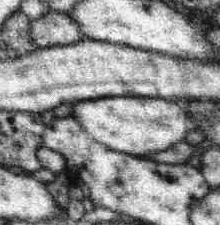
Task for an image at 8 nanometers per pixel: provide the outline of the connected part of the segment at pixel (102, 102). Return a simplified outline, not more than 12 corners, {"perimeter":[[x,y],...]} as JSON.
{"perimeter":[[113,96],[70,112],[114,152],[146,157],[190,130],[181,103]]}

